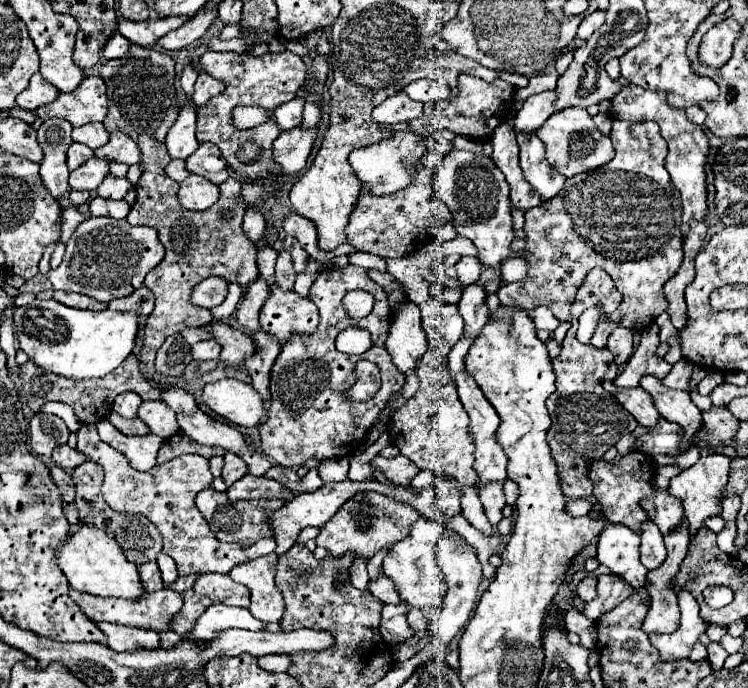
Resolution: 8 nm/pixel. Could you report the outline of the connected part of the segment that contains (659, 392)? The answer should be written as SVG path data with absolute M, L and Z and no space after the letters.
M644 375L644 379L640 379L640 387L652 395L654 405L664 419L682 425L684 443L680 445L680 451L686 451L692 445L690 441L702 423L700 409L690 401L690 395L680 389L664 387L662 381L654 375Z

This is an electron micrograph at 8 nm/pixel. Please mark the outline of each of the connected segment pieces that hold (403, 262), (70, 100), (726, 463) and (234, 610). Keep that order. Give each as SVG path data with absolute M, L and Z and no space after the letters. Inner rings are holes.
M458 235L452 241L444 241L444 243L438 241L438 243L424 245L422 251L414 257L388 259L388 271L408 287L408 299L414 305L422 305L426 299L430 299L428 285L434 281L430 265L434 263L436 257L448 257L452 253L476 257L476 247L468 239Z
M100 75L86 77L72 93L60 93L56 101L48 105L40 105L36 109L38 117L46 121L48 117L62 117L70 121L74 127L102 121L108 111L106 83Z
M706 455L700 457L696 465L684 469L682 473L678 473L676 477L670 479L670 493L680 497L684 513L690 521L690 533L694 535L706 517L718 515L720 513L720 493L724 489L724 485L728 483L728 469L730 469L730 459L726 455Z
M224 603L208 607L194 623L194 629L188 633L188 639L194 643L210 643L218 633L228 631L228 629L250 629L250 631L260 631L266 629L266 625L252 617L252 613L244 607L228 607Z

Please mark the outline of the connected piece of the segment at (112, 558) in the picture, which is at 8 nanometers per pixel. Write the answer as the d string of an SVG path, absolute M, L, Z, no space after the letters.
M78 523L78 531L70 533L68 539L60 543L60 547L56 549L56 563L68 577L70 587L76 591L124 599L138 599L144 593L136 565L126 561L120 545L112 537L108 537L108 533L88 523Z

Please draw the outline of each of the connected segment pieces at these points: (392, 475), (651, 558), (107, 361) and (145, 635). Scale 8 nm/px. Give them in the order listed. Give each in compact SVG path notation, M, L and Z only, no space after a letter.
M376 455L370 461L370 465L380 469L386 475L386 479L390 479L392 483L398 483L398 485L410 485L414 475L418 473L418 467L406 455L396 455L392 459Z
M650 519L642 523L642 545L640 545L640 563L652 571L666 559L666 547L660 535L660 529Z
M54 299L32 301L16 307L14 325L20 349L36 367L72 379L104 377L112 373L130 353L136 341L138 317L136 313L120 311L82 311L70 309Z
M98 623L98 627L106 635L108 647L116 653L136 651L140 647L144 649L160 647L158 633L150 629L136 629L136 627L124 627L124 625L114 625L114 623Z

